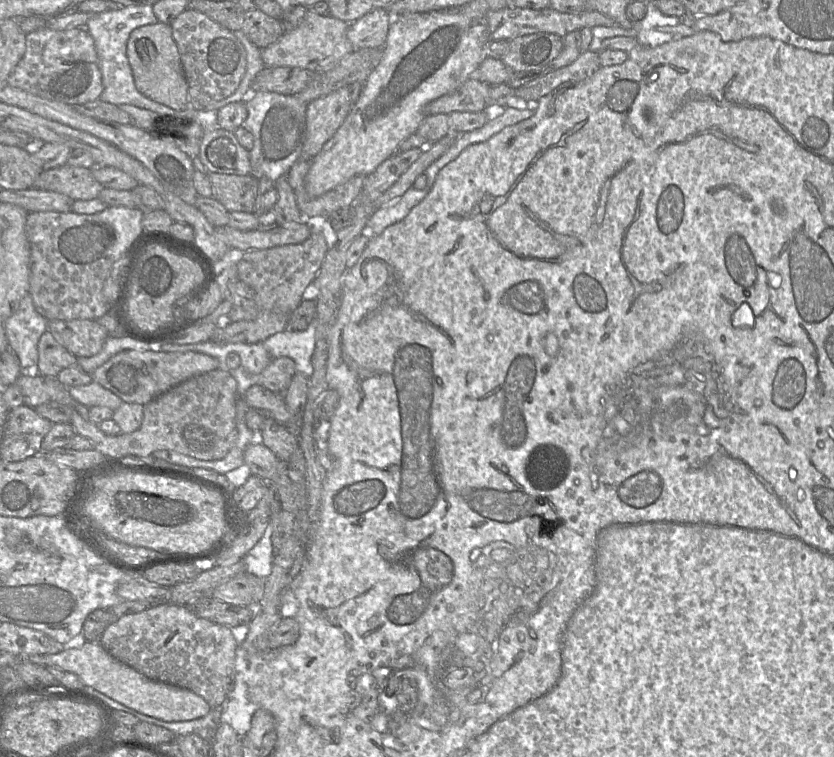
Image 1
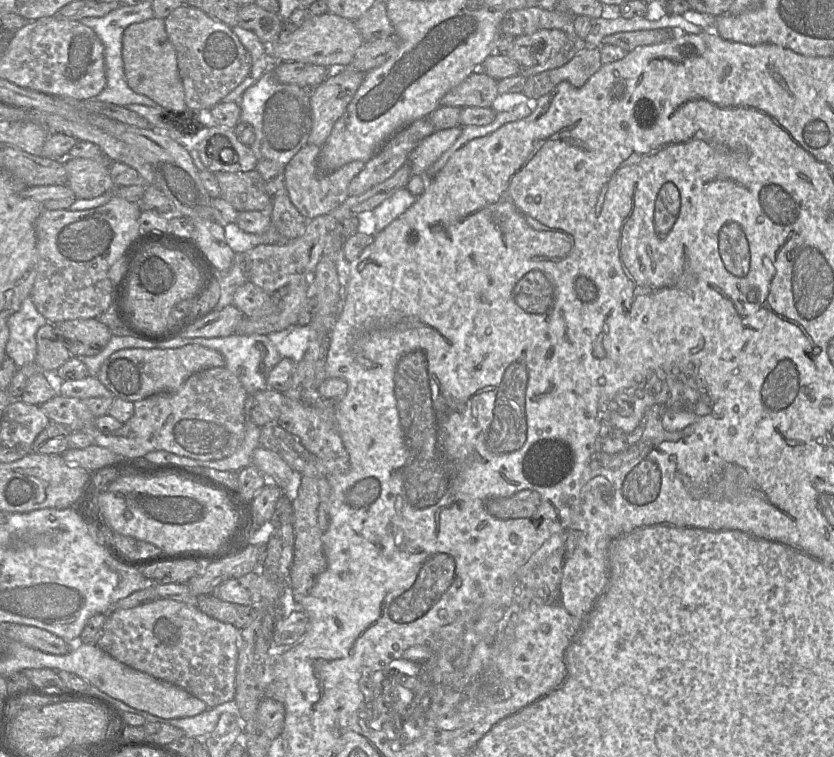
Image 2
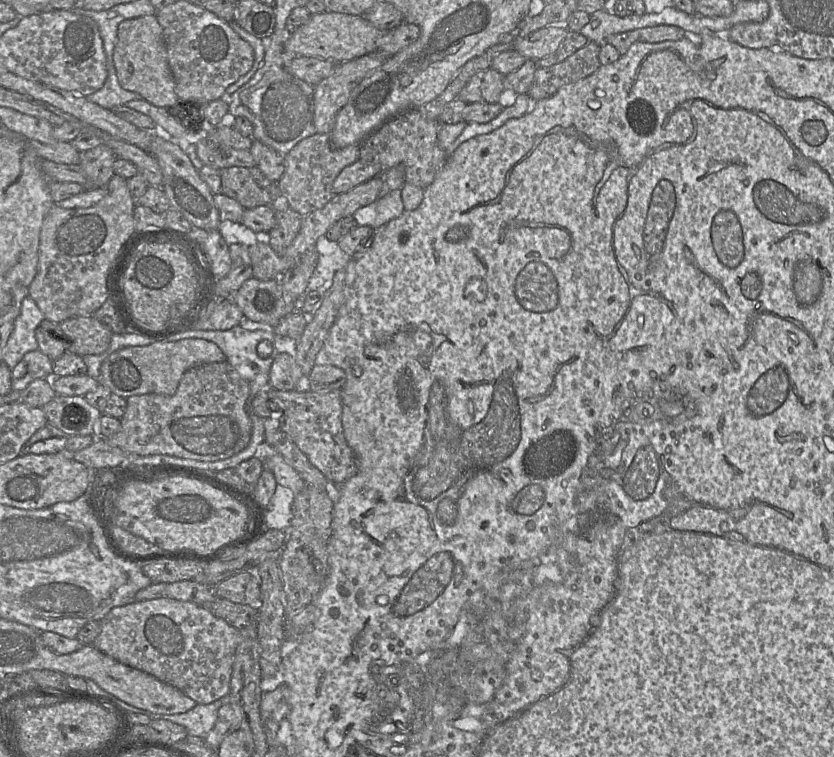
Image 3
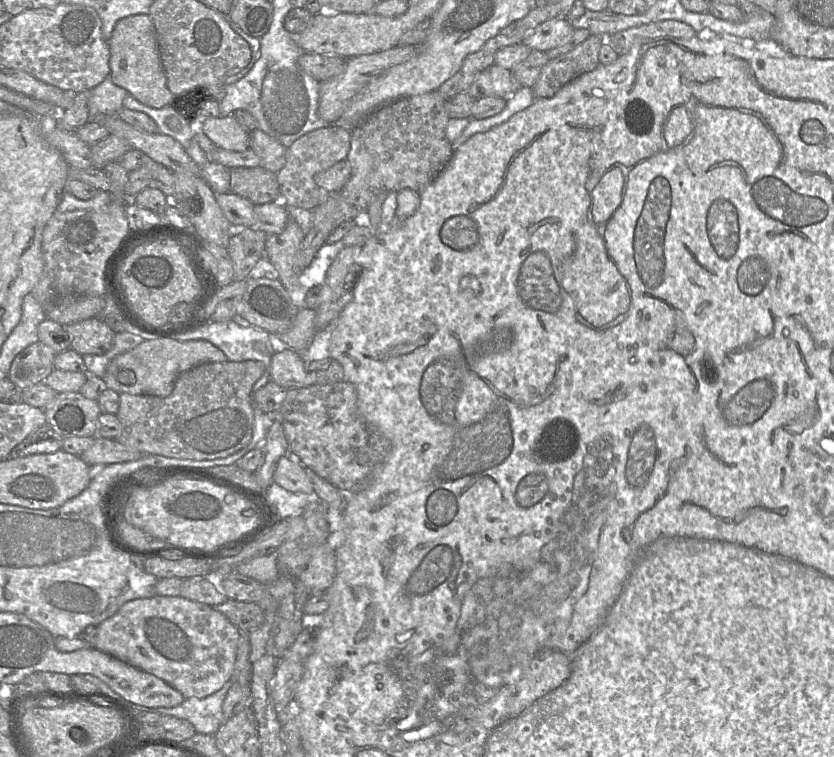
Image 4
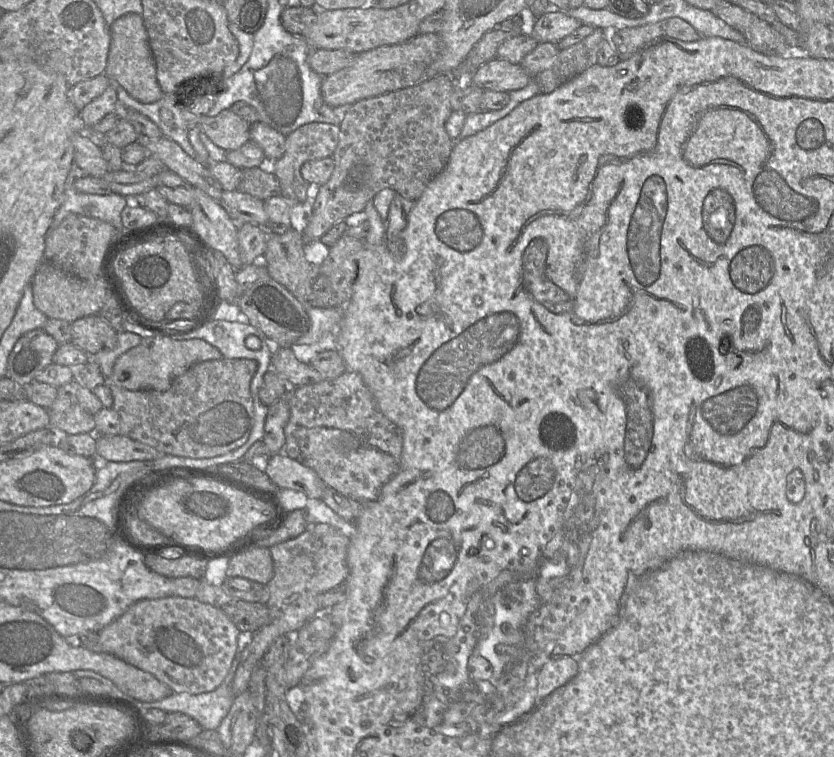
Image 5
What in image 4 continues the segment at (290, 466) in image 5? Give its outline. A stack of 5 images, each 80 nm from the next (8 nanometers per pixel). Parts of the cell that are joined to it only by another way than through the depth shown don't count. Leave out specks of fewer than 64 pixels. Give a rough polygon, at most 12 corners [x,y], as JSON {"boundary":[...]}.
{"boundary":[[288,453],[273,481],[289,492],[314,495],[306,468]]}

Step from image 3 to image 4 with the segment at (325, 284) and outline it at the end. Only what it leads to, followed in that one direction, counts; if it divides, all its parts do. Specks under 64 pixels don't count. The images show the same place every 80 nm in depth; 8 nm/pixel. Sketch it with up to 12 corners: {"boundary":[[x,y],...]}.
{"boundary":[[325,242],[300,274],[303,291],[325,283],[343,247]]}

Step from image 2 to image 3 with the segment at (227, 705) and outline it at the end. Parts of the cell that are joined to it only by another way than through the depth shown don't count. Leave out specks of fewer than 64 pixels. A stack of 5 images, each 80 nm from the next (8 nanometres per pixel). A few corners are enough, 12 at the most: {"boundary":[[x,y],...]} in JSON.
{"boundary":[[229,694],[185,713],[158,714],[182,725],[188,735],[205,738]]}

